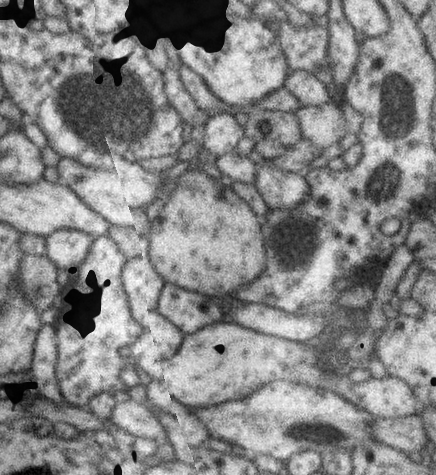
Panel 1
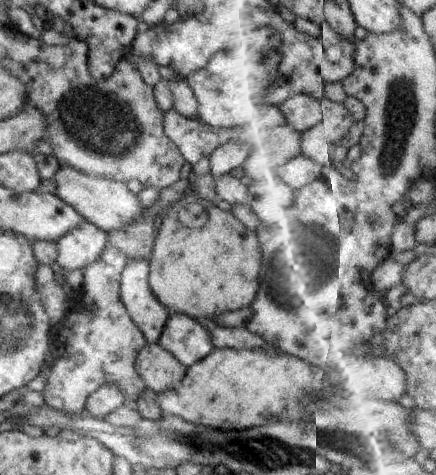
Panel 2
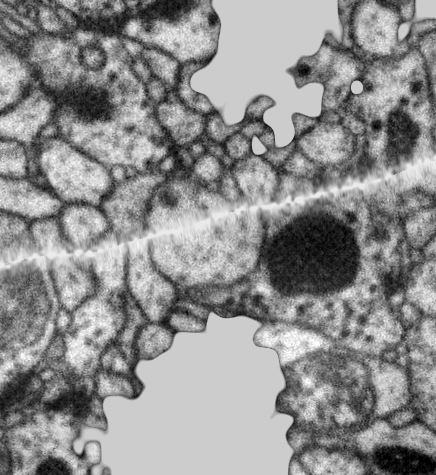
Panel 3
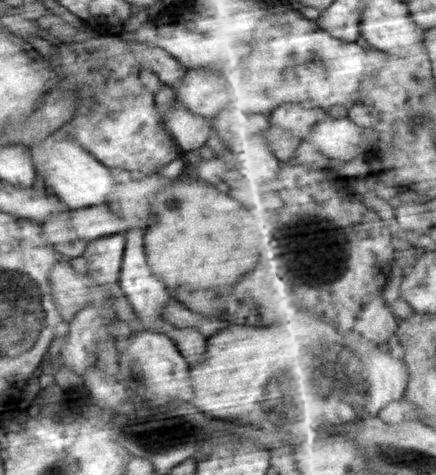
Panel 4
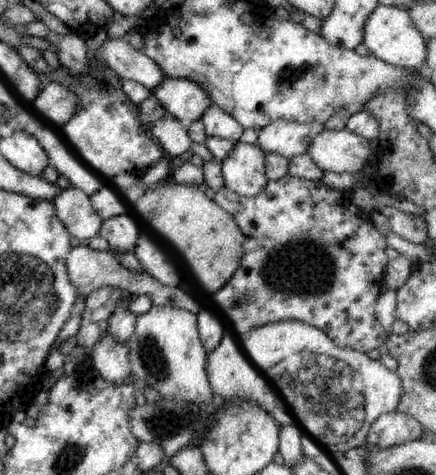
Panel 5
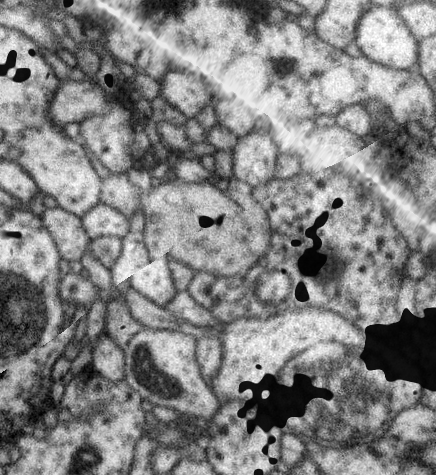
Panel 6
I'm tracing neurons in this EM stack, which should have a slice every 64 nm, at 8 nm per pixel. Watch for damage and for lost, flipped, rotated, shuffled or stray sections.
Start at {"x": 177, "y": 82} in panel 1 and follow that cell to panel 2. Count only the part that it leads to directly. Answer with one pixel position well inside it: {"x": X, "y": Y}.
{"x": 195, "y": 140}

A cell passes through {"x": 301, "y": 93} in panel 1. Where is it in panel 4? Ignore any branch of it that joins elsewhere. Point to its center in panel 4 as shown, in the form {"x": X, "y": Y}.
{"x": 302, "y": 121}

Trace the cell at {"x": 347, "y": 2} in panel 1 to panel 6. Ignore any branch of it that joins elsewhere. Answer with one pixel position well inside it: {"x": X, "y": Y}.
{"x": 381, "y": 35}

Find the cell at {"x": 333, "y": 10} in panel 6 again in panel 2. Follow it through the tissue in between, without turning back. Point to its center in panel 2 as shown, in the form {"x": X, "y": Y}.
{"x": 335, "y": 10}

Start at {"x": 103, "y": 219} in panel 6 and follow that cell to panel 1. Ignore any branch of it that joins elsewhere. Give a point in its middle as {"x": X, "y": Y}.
{"x": 65, "y": 249}

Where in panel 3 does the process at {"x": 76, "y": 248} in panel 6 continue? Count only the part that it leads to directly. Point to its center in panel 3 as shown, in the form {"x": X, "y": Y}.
{"x": 48, "y": 234}

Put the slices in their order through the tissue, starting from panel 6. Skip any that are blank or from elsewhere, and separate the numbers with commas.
6, 5, 4, 3, 2, 1

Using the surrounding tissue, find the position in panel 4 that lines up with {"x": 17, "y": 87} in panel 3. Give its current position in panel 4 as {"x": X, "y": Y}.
{"x": 24, "y": 92}

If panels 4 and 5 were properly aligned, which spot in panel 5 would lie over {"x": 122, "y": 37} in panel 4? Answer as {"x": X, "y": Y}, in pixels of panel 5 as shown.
{"x": 107, "y": 45}

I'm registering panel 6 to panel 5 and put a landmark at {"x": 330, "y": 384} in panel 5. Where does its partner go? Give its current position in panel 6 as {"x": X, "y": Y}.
{"x": 354, "y": 376}

